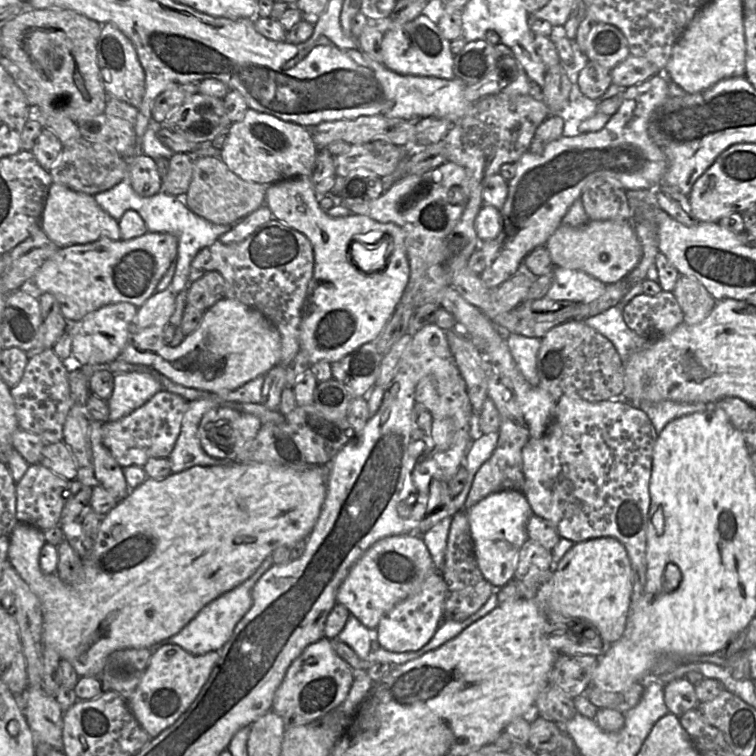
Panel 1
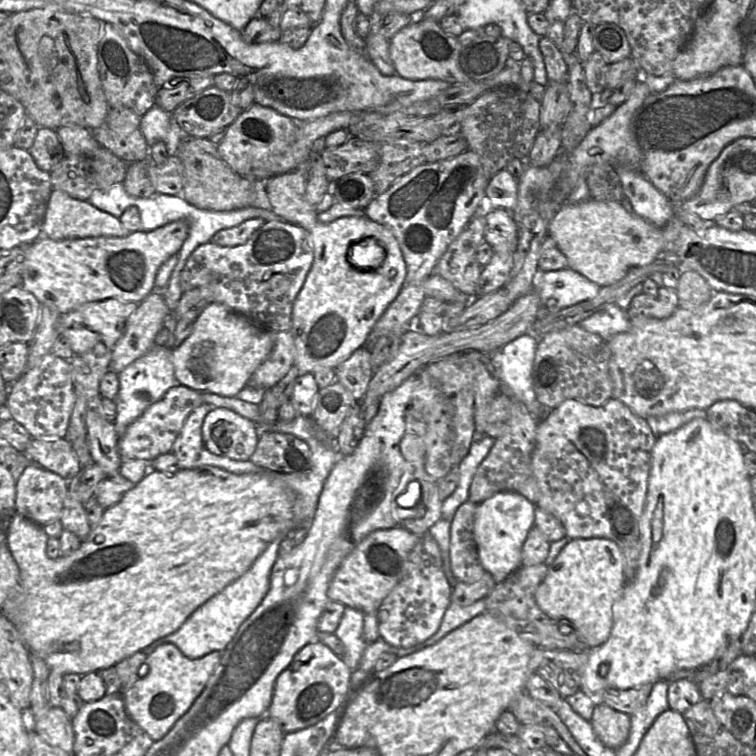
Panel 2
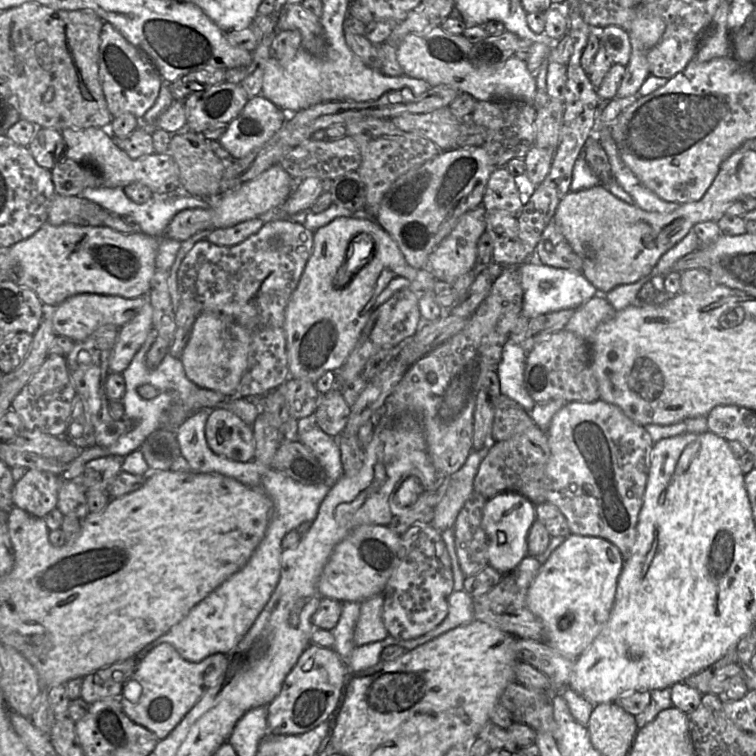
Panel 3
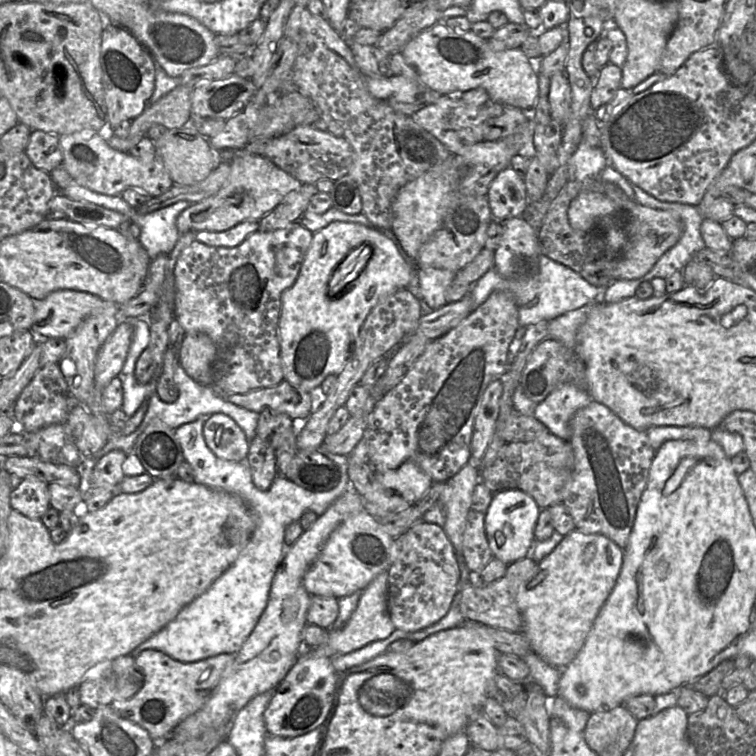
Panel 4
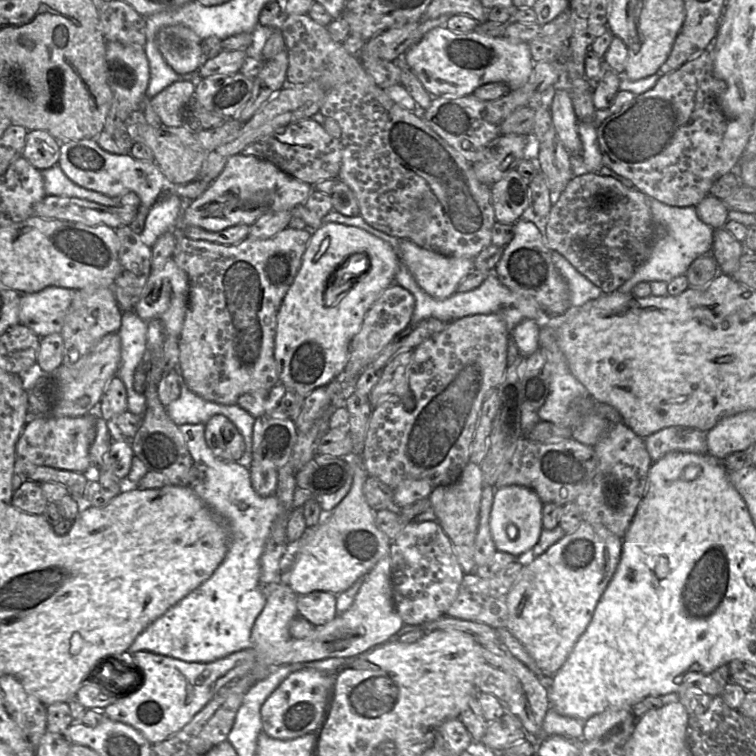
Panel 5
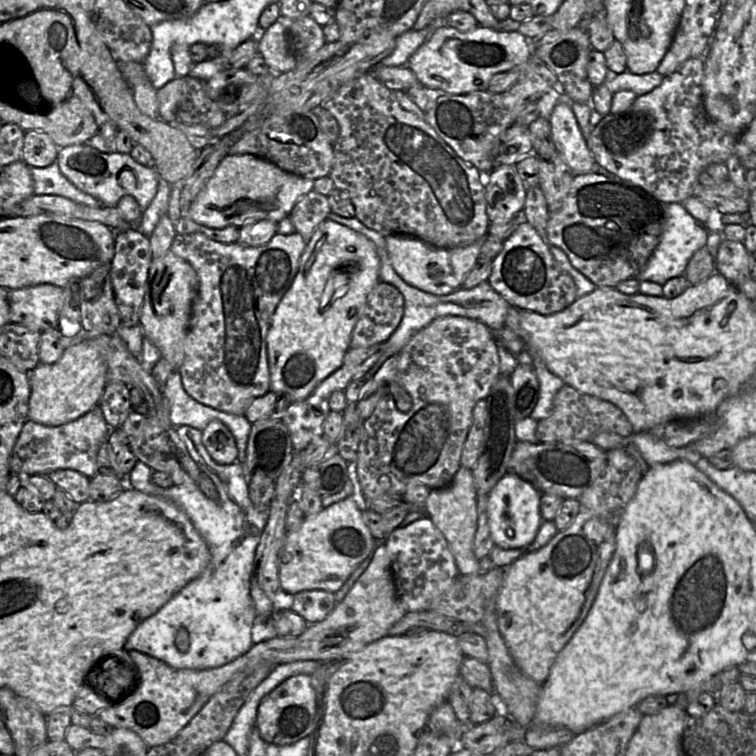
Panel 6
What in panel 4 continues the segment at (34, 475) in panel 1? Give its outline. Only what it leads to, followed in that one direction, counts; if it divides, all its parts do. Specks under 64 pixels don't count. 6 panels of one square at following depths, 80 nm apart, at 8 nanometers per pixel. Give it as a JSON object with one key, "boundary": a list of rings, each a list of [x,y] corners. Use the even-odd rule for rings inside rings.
{"boundary":[[[29,476],[10,493],[11,508],[32,519],[41,519],[51,507],[47,482]]]}

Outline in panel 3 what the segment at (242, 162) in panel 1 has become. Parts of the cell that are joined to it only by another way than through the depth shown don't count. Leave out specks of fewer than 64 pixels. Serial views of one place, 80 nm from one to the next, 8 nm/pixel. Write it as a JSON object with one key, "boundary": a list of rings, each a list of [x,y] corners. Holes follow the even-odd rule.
{"boundary":[[[261,94],[249,98],[239,115],[227,124],[218,143],[231,159],[241,159],[265,144],[289,114]]]}

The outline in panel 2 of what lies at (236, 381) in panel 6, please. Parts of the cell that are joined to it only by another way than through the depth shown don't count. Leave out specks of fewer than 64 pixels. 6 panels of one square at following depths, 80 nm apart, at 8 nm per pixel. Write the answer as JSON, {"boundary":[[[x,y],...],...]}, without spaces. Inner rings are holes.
{"boundary":[[[274,219],[266,221],[244,244],[227,247],[209,241],[198,246],[188,257],[180,274],[183,292],[205,286],[211,291],[212,303],[224,304],[271,335],[272,351],[252,374],[247,386],[272,388],[294,365],[292,309],[312,266],[313,256],[310,235],[304,228]]]}

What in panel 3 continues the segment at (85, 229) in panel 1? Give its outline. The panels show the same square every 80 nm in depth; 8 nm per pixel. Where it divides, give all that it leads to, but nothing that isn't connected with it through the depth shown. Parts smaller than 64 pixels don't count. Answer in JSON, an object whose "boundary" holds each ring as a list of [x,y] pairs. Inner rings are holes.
{"boundary":[[[55,194],[49,208],[47,222],[53,226],[62,224],[104,226],[124,234],[131,233],[131,226],[121,217],[80,196]]]}

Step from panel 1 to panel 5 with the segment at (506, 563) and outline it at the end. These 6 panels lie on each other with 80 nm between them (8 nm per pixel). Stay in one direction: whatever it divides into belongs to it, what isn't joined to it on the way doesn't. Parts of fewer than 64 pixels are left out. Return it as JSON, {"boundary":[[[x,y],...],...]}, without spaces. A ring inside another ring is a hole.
{"boundary":[[[510,485],[494,489],[489,516],[489,527],[497,551],[519,558],[528,553],[537,543],[542,527],[543,503],[537,494],[523,486]]]}

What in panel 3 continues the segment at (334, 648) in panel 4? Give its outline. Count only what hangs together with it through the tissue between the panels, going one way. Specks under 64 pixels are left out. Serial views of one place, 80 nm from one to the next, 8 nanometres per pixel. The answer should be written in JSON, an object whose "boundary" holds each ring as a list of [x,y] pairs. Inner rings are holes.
{"boundary":[[[383,593],[361,602],[358,621],[354,630],[355,646],[383,640],[389,634],[383,622]]]}

